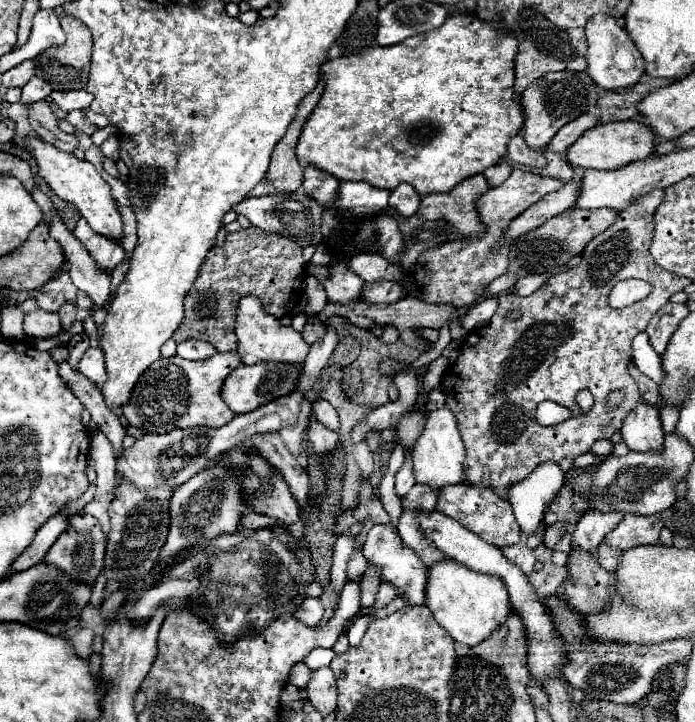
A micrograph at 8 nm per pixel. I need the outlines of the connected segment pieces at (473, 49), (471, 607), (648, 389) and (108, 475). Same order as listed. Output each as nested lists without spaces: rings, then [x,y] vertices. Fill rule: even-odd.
[[[452,14],[446,18],[442,28],[434,28],[426,34],[412,36],[406,42],[386,46],[386,48],[374,46],[374,48],[364,50],[362,54],[350,54],[350,56],[326,60],[322,64],[322,72],[326,76],[326,88],[324,88],[324,94],[322,94],[318,106],[310,114],[308,122],[304,124],[302,136],[296,146],[296,156],[302,162],[314,164],[314,166],[334,174],[338,180],[346,180],[346,182],[362,180],[362,182],[370,182],[376,188],[386,188],[386,190],[392,190],[394,186],[406,182],[406,184],[414,186],[420,196],[432,194],[432,192],[444,192],[474,174],[482,174],[488,166],[494,166],[506,154],[506,146],[508,146],[510,138],[516,136],[520,132],[520,128],[524,126],[524,108],[518,102],[518,96],[514,92],[514,56],[516,54],[518,54],[518,42],[516,42],[514,34],[508,32],[508,28],[500,22],[498,16],[492,22],[482,22],[478,16]]]
[[[450,558],[430,566],[426,582],[426,606],[432,610],[436,622],[454,638],[454,642],[468,646],[476,646],[486,640],[510,614],[508,592],[498,576],[470,570]]]
[[[630,362],[628,370],[630,370],[630,376],[636,380],[636,384],[638,384],[638,388],[640,388],[642,398],[644,398],[648,404],[656,404],[656,402],[660,400],[658,384],[656,384],[656,382],[652,382],[646,374],[642,374],[634,362]]]
[[[96,430],[92,434],[92,450],[90,458],[96,464],[96,494],[94,500],[83,508],[84,512],[92,514],[99,521],[105,536],[111,529],[108,507],[114,499],[114,486],[116,486],[116,460],[110,450],[110,442],[106,436]]]

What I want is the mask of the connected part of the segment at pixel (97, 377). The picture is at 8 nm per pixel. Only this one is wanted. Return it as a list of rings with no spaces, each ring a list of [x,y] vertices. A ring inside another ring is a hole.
[[[96,346],[96,348],[88,348],[80,360],[80,372],[90,378],[96,386],[102,386],[102,382],[106,380],[106,370],[104,370],[104,352]]]

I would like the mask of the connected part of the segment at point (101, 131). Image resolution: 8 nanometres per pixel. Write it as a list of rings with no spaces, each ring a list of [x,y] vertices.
[[[108,125],[106,128],[99,128],[91,136],[92,142],[96,146],[100,146],[113,133],[117,133],[117,128],[113,125]]]

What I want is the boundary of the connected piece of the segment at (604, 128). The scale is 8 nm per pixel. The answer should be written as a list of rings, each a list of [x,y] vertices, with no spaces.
[[[634,120],[608,122],[608,124],[598,122],[594,128],[586,130],[586,134],[582,134],[566,150],[566,160],[574,168],[578,166],[584,170],[588,170],[588,168],[610,170],[610,168],[622,168],[634,160],[642,160],[642,158],[650,156],[650,152],[654,152],[654,150],[656,150],[656,142],[654,142],[654,136],[650,134],[650,130],[646,130],[646,124],[634,122]]]

